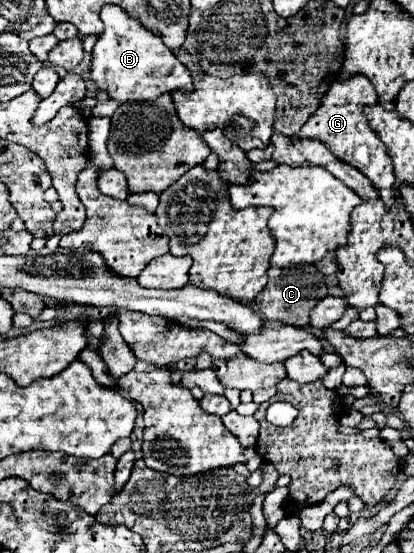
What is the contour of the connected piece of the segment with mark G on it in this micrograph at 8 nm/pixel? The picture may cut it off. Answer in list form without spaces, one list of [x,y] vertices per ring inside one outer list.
[[[351,77],[351,79],[345,79],[345,81],[333,81],[331,87],[327,89],[319,109],[303,125],[299,137],[317,139],[317,141],[325,143],[335,157],[339,157],[341,161],[359,169],[373,183],[373,187],[379,191],[379,197],[383,199],[387,209],[391,209],[391,205],[395,203],[393,163],[391,163],[391,157],[387,155],[385,145],[369,129],[367,119],[363,115],[365,105],[377,103],[375,95],[377,95],[375,87],[371,85],[371,81],[367,77]]]

